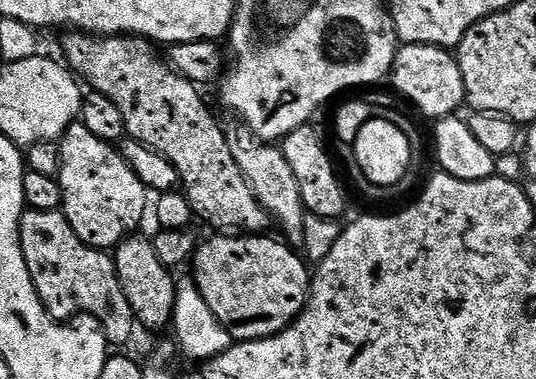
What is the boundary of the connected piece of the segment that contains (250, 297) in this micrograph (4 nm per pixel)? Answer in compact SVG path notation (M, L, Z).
M215 236L200 245L193 255L193 279L196 288L212 309L213 315L231 334L232 339L252 342L258 338L268 338L280 332L290 324L305 308L307 296L311 292L312 271L302 257L294 254L286 241L278 242L268 236Z

